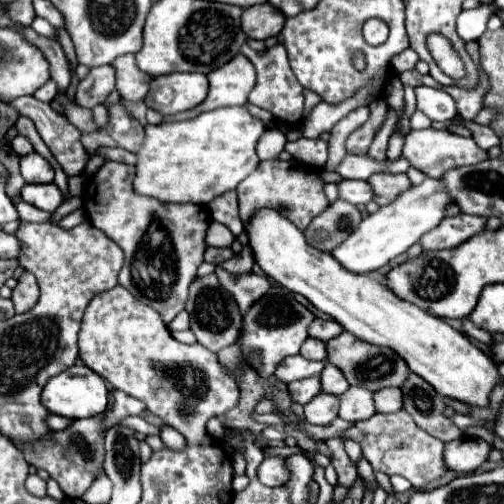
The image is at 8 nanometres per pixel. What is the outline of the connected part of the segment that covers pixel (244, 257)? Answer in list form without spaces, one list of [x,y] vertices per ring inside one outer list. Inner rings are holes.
[[[243,247],[243,251],[239,255],[235,255],[233,259],[221,263],[219,267],[223,267],[225,271],[233,273],[233,275],[243,275],[243,273],[249,273],[251,267],[253,267],[253,255],[251,255],[251,249],[249,247]]]

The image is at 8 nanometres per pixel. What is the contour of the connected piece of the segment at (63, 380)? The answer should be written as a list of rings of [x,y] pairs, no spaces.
[[[73,365],[61,375],[49,379],[49,383],[43,389],[41,401],[45,407],[49,407],[51,413],[69,417],[69,419],[85,419],[101,415],[107,407],[107,385],[103,377],[99,377],[95,371],[91,371],[85,365]]]

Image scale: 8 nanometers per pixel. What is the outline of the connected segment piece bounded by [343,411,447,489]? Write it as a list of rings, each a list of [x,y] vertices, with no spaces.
[[[397,411],[391,415],[375,413],[375,417],[357,421],[343,433],[343,439],[355,439],[361,445],[363,455],[373,469],[383,471],[385,475],[401,475],[415,489],[423,489],[427,483],[439,479],[447,469],[443,465],[443,447],[439,439],[433,439],[427,431],[415,425],[413,417],[407,411]]]

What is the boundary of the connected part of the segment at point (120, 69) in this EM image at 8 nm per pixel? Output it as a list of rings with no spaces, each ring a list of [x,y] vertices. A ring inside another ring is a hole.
[[[123,55],[113,61],[117,71],[117,91],[125,101],[143,101],[149,93],[151,75],[143,73],[135,65],[135,55]]]

